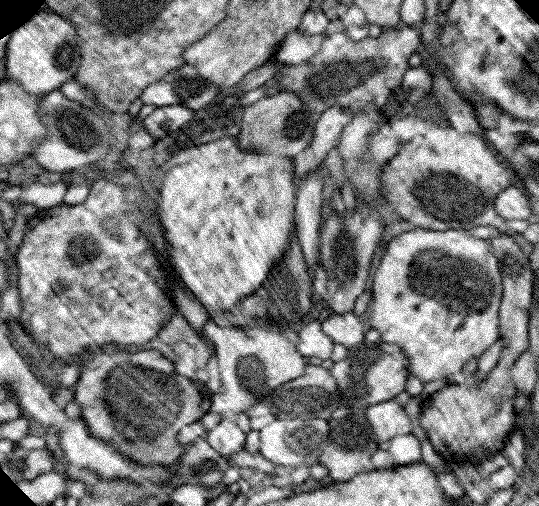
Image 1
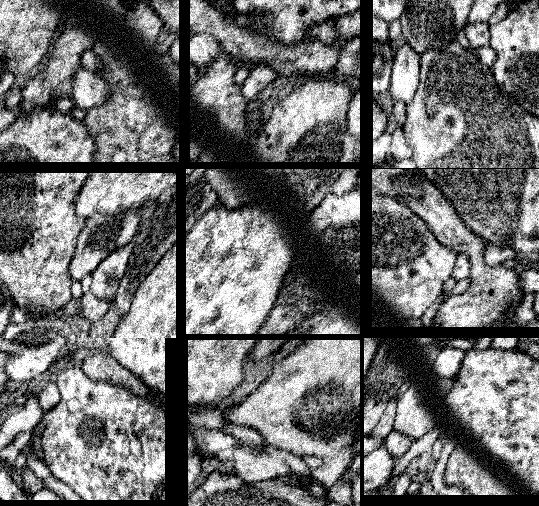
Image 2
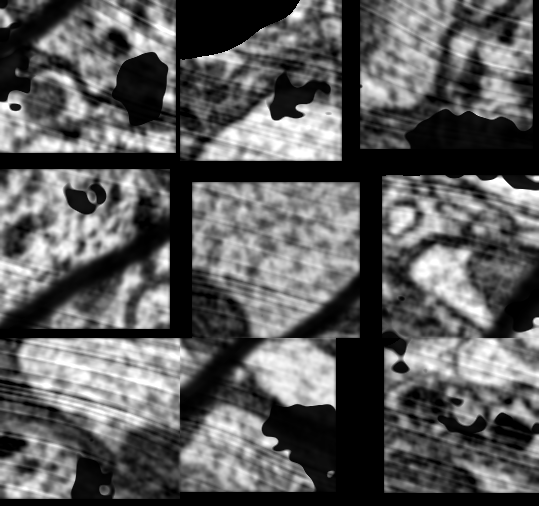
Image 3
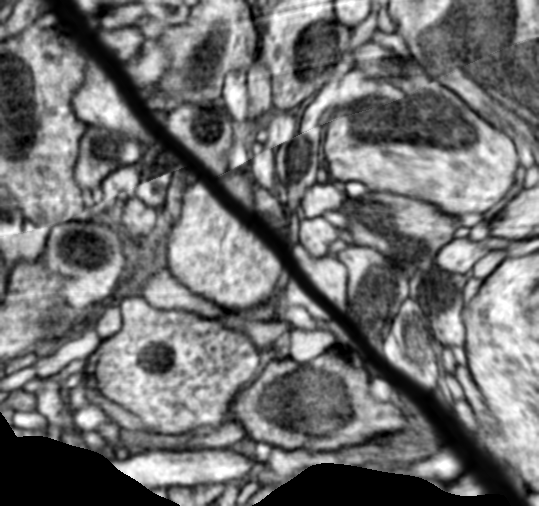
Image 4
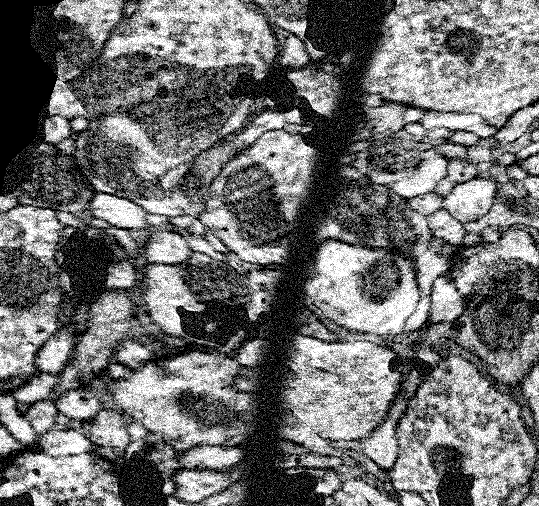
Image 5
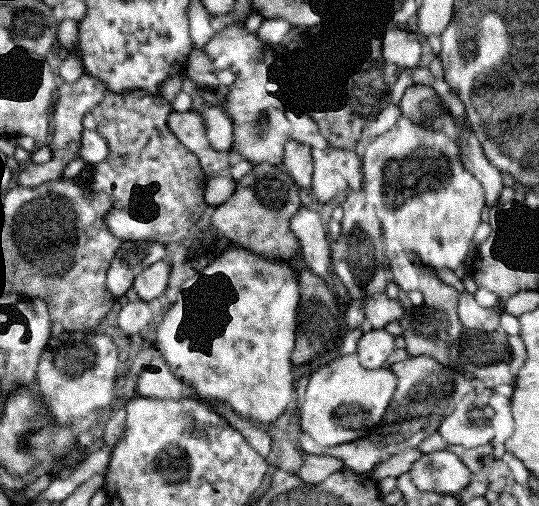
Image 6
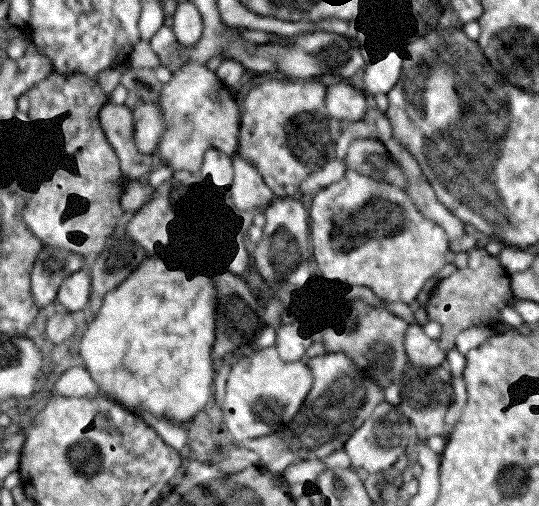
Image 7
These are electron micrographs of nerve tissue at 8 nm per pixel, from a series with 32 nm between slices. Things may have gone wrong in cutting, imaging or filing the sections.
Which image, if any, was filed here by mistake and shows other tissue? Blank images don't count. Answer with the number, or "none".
3

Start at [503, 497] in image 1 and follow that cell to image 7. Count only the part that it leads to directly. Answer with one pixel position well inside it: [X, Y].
[531, 312]

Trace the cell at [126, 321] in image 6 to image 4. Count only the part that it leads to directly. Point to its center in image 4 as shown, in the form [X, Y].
[139, 219]

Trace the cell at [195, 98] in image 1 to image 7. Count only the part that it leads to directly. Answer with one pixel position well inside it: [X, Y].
[51, 267]

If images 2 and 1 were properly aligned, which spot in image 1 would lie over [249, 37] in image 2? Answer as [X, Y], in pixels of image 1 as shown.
[439, 38]

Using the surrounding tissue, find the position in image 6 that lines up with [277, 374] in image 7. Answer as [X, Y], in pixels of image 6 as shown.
[358, 382]

